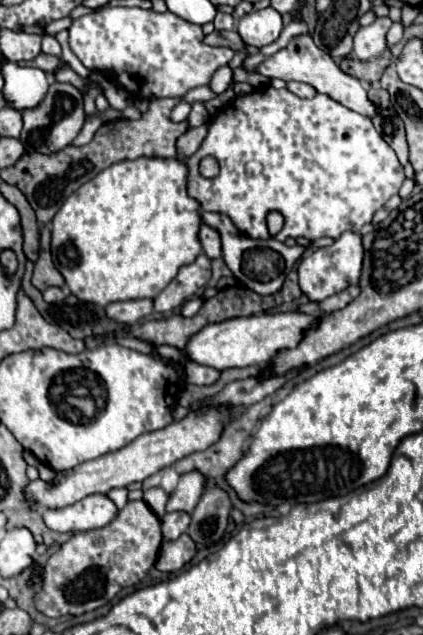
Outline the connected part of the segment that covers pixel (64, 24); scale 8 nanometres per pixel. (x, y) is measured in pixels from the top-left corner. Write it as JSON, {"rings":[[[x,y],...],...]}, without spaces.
{"rings":[[[65,17],[56,21],[51,22],[51,24],[48,24],[44,32],[45,34],[53,33],[56,35],[58,32],[62,30],[69,29],[69,27],[72,25],[73,20],[70,17]]]}

